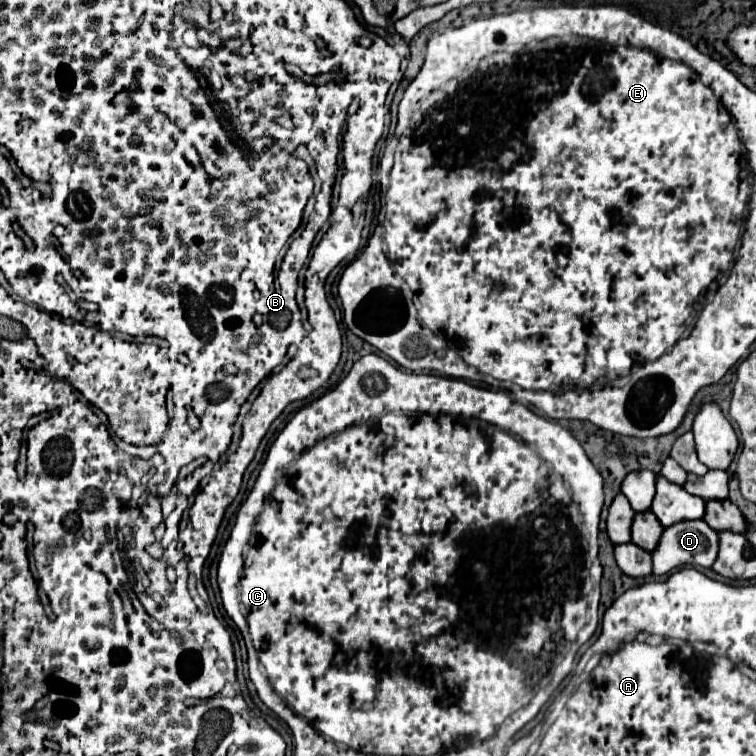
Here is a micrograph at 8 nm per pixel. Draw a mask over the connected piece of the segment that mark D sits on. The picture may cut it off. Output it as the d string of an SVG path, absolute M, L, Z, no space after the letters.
M702 519L678 521L670 527L664 527L656 549L650 553L652 555L652 573L654 575L664 575L664 573L672 571L674 567L682 567L682 565L710 567L712 561L716 559L716 549L718 549L716 531L706 521L702 521Z

